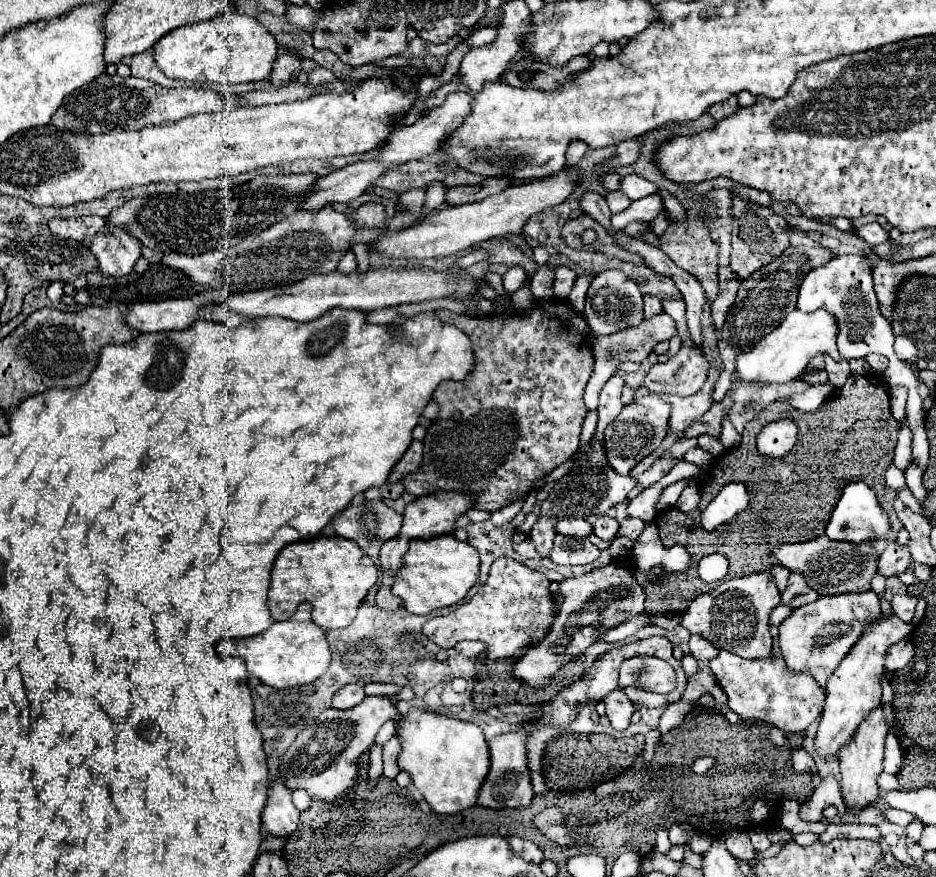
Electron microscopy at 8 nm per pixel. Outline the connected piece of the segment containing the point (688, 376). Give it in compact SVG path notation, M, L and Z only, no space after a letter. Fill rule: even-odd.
M668 300L662 304L664 310L674 318L676 326L678 326L678 334L680 334L680 340L682 340L682 348L680 352L670 358L666 364L660 364L656 362L648 374L646 374L646 386L656 392L656 394L674 394L674 396L692 396L696 394L704 380L706 380L706 374L708 374L708 362L704 358L704 354L698 354L698 350L694 350L692 342L690 342L690 332L686 330L686 318L684 318L684 302L680 300Z

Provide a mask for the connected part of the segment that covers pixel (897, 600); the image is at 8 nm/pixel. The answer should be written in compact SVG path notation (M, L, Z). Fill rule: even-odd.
M896 594L892 598L892 608L894 614L902 620L902 622L910 622L914 616L914 608L916 608L916 596L910 594Z

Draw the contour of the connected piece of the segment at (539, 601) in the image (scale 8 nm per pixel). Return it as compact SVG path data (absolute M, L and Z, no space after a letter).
M498 558L494 560L492 568L490 568L490 576L486 580L486 584L480 588L480 592L466 604L458 606L454 612L440 616L440 618L430 618L422 632L438 646L448 648L448 642L456 642L456 640L480 640L486 644L486 656L482 658L512 658L518 650L524 650L528 646L538 646L540 642L544 642L548 630L552 628L556 620L556 600L550 592L550 580L546 578L544 572L532 570L526 564L514 560L514 558Z

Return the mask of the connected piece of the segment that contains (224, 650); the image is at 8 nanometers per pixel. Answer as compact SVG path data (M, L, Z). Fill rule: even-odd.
M300 604L296 614L290 620L274 622L266 632L250 636L250 638L230 638L222 640L216 650L222 656L240 656L246 660L248 672L254 674L260 682L284 690L298 688L314 682L322 674L326 674L330 664L330 646L322 628L318 628L310 618L310 604Z

